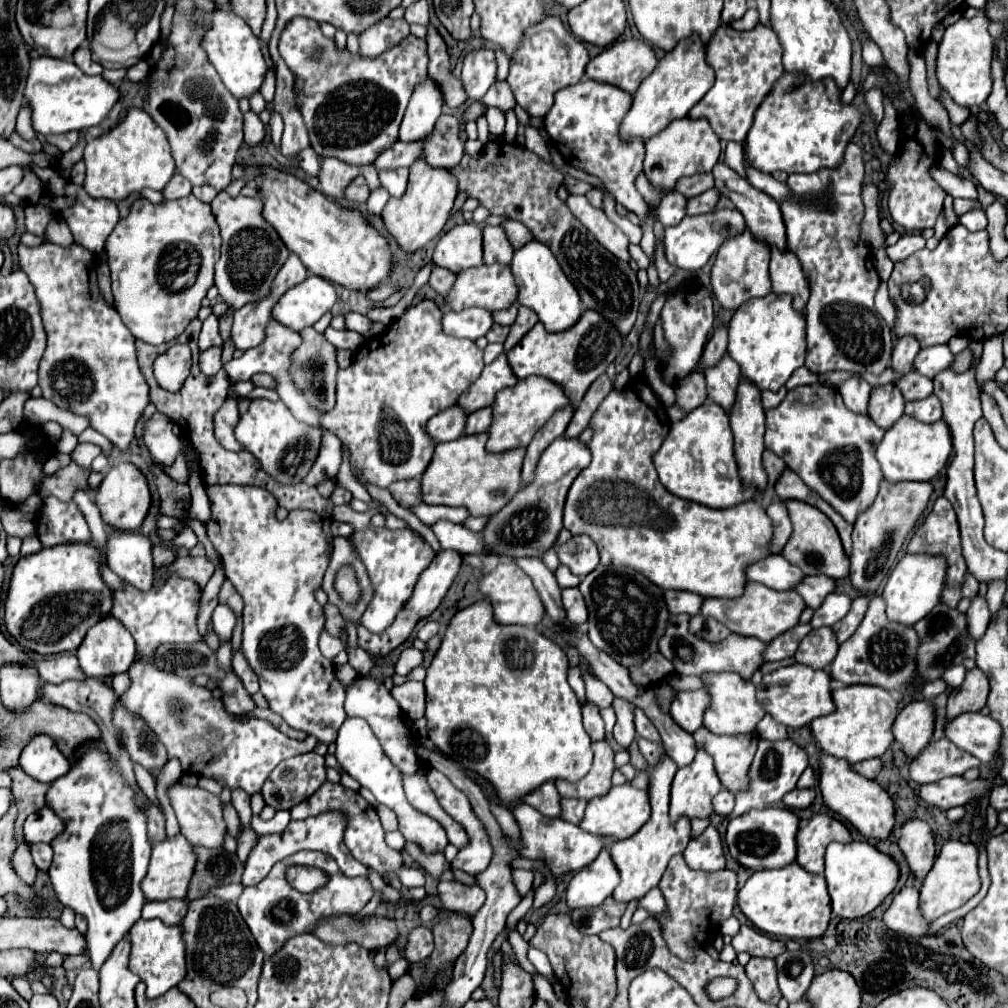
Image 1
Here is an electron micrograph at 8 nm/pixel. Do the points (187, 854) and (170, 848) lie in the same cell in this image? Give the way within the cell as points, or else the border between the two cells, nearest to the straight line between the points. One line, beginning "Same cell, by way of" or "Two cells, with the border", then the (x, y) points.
Same cell, by way of (177, 853)

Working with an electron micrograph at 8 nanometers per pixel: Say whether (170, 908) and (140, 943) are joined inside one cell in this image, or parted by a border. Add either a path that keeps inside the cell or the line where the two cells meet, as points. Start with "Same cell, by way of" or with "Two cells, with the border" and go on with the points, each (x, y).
Two cells, with the border (142, 918), (146, 920), (159, 918), (161, 919), (161, 921), (163, 921), (163, 923), (165, 923), (165, 925), (168, 926), (180, 925)

